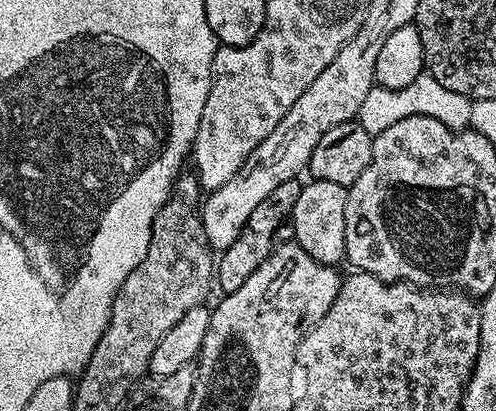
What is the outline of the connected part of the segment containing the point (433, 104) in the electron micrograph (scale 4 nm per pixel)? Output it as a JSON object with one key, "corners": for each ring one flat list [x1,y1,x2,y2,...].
{"corners":[[424,72,407,88,386,89,377,84,370,90,368,96,365,96,365,101,359,109,357,121,373,136,380,134,385,128,389,128,397,120,403,120,406,116,411,115,433,116,434,119,441,120,451,129,466,129,471,120,471,103,472,99,465,97,464,94,453,92,452,89,445,88,435,77]]}

